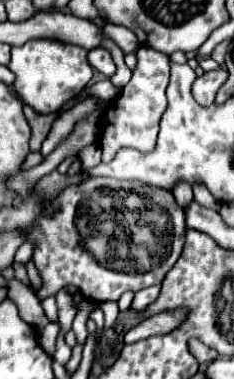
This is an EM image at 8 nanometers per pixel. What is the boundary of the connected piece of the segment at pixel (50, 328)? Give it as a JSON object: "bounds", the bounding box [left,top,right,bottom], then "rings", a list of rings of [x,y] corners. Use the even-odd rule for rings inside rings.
{"bounds":[38,323,58,355],"rings":[[[48,323],[44,329],[38,331],[38,343],[44,347],[44,351],[48,355],[54,355],[54,351],[56,351],[56,337],[58,337],[58,325],[56,323]]]}

